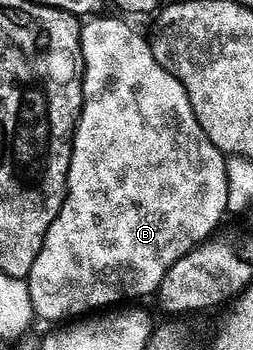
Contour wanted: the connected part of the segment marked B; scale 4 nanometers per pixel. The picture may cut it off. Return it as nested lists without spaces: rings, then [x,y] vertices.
[[[142,32],[135,41],[119,41],[119,53],[95,53],[95,65],[147,65],[147,77],[143,77],[143,69],[111,69],[111,73],[88,73],[83,71],[83,113],[79,117],[79,126],[75,128],[75,146],[71,152],[71,166],[67,180],[67,198],[61,207],[61,215],[49,227],[49,235],[45,235],[45,243],[41,247],[41,255],[37,255],[37,263],[33,263],[30,277],[26,278],[29,295],[33,299],[36,318],[47,321],[67,323],[70,317],[82,318],[94,314],[94,309],[103,309],[106,305],[115,305],[126,297],[147,297],[158,294],[166,273],[173,267],[176,258],[183,256],[194,246],[202,245],[215,232],[219,220],[228,216],[229,183],[227,182],[228,158],[205,135],[193,107],[189,103],[189,95],[185,87],[157,59],[151,50],[151,41]]]

